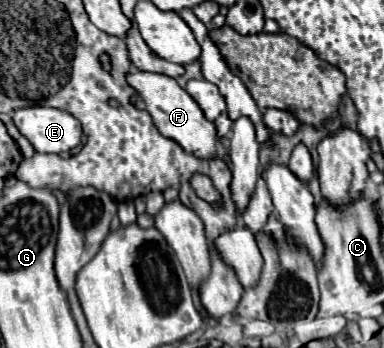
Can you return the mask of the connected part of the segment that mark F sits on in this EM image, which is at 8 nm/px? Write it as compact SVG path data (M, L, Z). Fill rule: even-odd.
M134 72L134 74L128 74L128 84L144 98L146 110L150 112L162 136L178 142L188 154L194 154L196 158L202 158L202 160L218 158L216 126L204 118L196 100L186 90L182 90L174 78L162 76L162 74L150 74L150 72Z

